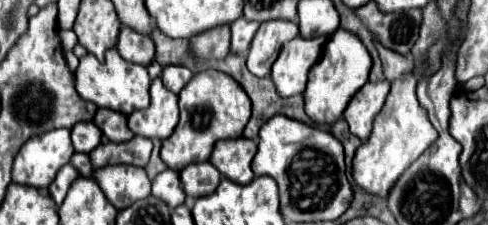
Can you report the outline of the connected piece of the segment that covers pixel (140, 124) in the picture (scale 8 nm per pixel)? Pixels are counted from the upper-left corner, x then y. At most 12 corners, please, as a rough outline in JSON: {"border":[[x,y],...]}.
{"border":[[151,81],[151,105],[129,115],[141,137],[167,139],[179,121],[177,95]]}

